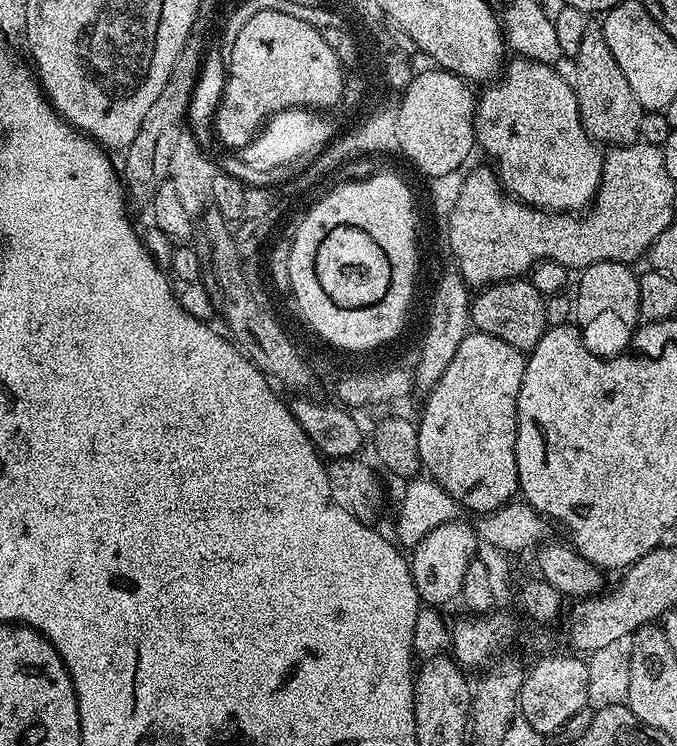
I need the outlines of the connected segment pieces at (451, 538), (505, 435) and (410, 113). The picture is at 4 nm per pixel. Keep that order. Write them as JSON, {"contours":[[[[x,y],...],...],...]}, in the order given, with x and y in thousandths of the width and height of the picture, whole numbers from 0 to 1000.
{"contours":[[[[672,697],[654,701],[645,709],[629,716],[623,727],[614,729],[607,739],[604,756],[612,775],[613,790],[622,806],[632,812],[654,812],[653,810],[674,804],[687,780],[693,756],[703,748],[705,732],[709,724],[696,701]]],[[[693,444],[653,507],[631,527],[626,554],[614,568],[623,627],[669,665],[681,682],[691,685],[693,681],[702,689],[733,686],[764,664],[768,642],[762,623],[762,546],[775,481],[775,473],[742,458],[742,453]]],[[[637,94],[638,97],[616,95],[606,107],[601,118],[595,119],[597,129],[588,135],[588,177],[594,180],[594,190],[600,201],[597,209],[613,229],[623,225],[638,228],[671,229],[677,223],[684,221],[685,210],[700,204],[703,193],[703,147],[705,135],[700,133],[700,123],[694,119],[693,109],[671,101],[668,97],[654,94]]]]}

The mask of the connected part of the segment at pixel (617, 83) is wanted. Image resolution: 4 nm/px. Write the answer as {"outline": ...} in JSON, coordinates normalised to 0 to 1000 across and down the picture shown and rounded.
{"outline":[[[870,35],[866,46],[860,46],[860,62],[854,62],[848,86],[854,147],[860,169],[870,182],[888,194],[898,193],[897,196],[941,192],[954,146],[942,137],[942,131],[936,131],[931,110],[925,110],[919,94],[913,94],[913,83],[907,83],[907,72],[901,72],[901,62],[895,62],[891,36]]]}

